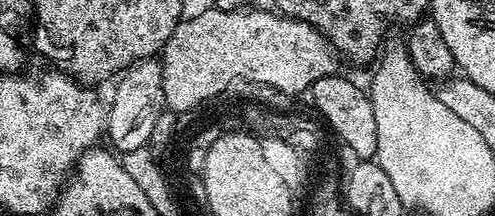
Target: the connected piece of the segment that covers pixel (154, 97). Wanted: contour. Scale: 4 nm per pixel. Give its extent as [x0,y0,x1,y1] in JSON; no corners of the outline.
[107,60,167,154]

